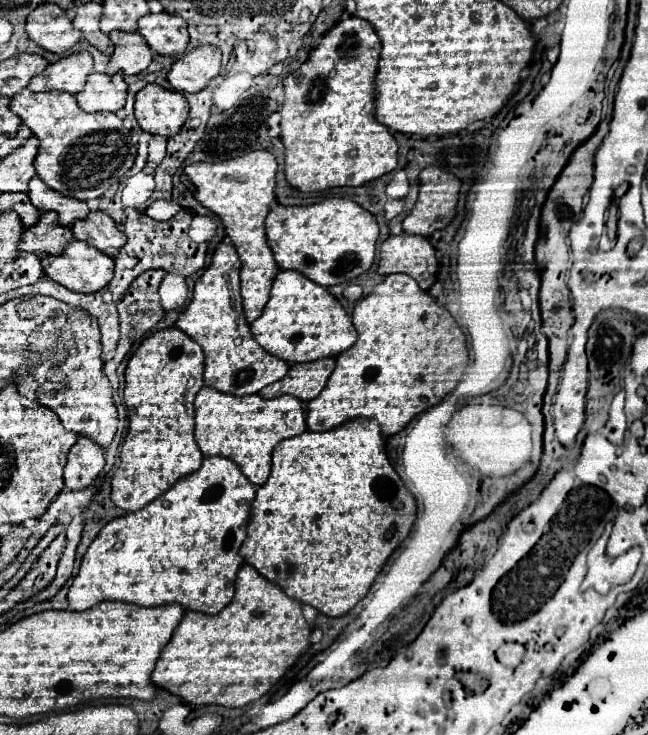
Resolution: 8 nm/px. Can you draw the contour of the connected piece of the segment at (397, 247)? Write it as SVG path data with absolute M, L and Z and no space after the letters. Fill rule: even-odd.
M400 234L390 236L380 246L380 274L394 274L404 272L410 274L422 290L428 290L438 272L438 258L436 250L430 240L416 234Z

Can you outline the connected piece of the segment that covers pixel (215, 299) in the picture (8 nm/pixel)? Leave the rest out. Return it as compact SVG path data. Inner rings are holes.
M224 240L214 256L212 264L206 268L206 272L200 276L194 288L192 302L186 306L186 310L180 314L176 326L184 330L190 338L194 338L204 348L204 382L210 388L216 388L226 394L234 396L246 396L256 394L264 386L282 380L290 368L286 360L280 360L278 356L272 356L264 352L244 318L242 310L242 296L240 296L240 258L236 248L230 240Z

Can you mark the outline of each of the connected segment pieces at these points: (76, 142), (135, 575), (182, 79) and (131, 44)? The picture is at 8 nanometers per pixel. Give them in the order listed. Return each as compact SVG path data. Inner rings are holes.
M26 88L12 98L10 110L20 116L40 140L38 156L34 160L38 176L64 196L84 202L100 198L112 184L120 182L134 164L136 146L132 132L124 128L124 122L112 112L86 114L72 94L60 90L34 94Z
M224 456L204 458L200 470L180 478L168 492L150 502L146 508L114 518L100 530L82 558L78 576L68 588L70 610L82 612L102 600L120 600L140 606L178 602L186 610L218 614L234 598L236 572L244 564L240 546L246 538L246 526L254 498L254 484L240 472L240 466L234 460Z
M202 46L186 52L172 64L168 72L170 86L184 94L204 90L208 82L220 74L220 56L222 54L216 46Z
M114 30L110 34L110 40L114 44L114 54L110 56L106 74L140 74L144 72L152 62L152 50L148 44L144 44L144 38L134 32L120 32Z

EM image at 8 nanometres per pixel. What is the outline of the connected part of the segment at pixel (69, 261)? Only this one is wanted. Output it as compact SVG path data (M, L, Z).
M74 240L60 256L42 256L44 274L72 292L98 292L114 276L114 260L104 252Z

